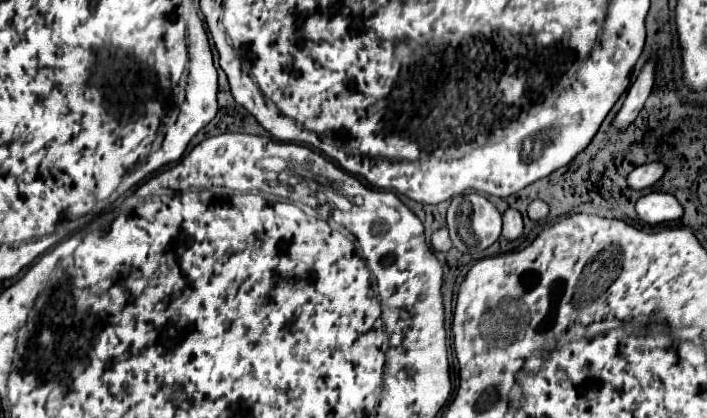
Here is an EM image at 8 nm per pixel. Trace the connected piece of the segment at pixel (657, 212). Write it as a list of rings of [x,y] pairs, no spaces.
[[[648,193],[636,201],[638,219],[648,225],[658,225],[666,221],[676,221],[682,215],[680,203],[668,193]]]

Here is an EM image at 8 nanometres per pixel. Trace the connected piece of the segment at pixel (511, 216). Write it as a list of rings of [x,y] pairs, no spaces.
[[[506,209],[502,213],[502,237],[506,241],[514,241],[522,235],[522,215],[516,209]]]

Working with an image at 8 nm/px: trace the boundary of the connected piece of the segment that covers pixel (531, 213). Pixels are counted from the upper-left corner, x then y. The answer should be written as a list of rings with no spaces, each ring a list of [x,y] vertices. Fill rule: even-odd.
[[[532,201],[530,205],[528,205],[528,217],[532,219],[532,221],[540,221],[540,219],[544,219],[548,215],[548,205],[544,203],[544,201]]]

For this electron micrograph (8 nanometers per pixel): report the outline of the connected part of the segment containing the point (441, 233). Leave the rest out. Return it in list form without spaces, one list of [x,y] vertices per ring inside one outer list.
[[[446,229],[434,231],[434,235],[432,235],[432,247],[434,247],[434,251],[440,251],[440,253],[446,253],[446,251],[452,249],[452,243],[450,243],[450,237],[448,237]]]

